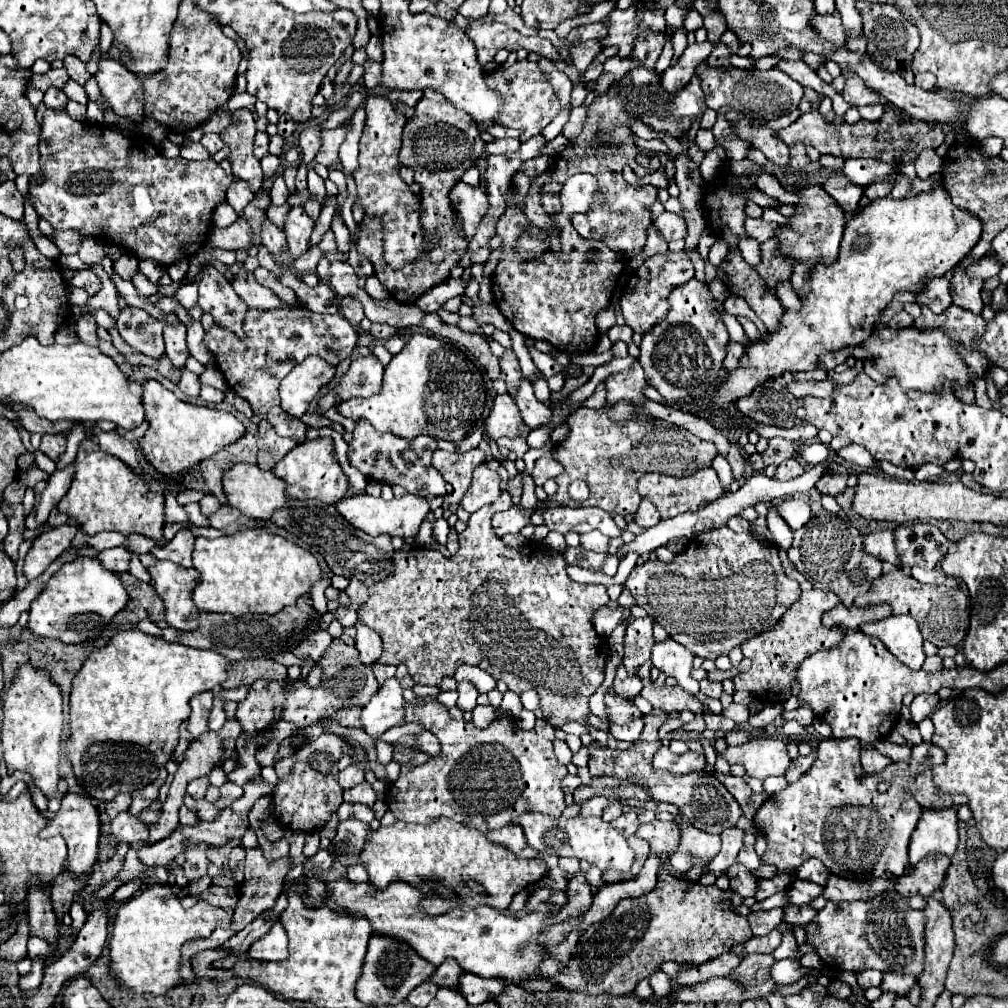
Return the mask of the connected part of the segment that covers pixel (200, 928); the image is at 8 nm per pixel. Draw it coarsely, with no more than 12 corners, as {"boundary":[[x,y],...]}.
{"boundary":[[154,884],[114,916],[110,972],[136,994],[182,982],[180,946],[232,916]]}

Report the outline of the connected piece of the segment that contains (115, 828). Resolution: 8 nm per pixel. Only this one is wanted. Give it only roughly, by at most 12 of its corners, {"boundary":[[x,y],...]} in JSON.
{"boundary":[[122,812],[112,820],[112,834],[126,844],[146,842],[148,826]]}

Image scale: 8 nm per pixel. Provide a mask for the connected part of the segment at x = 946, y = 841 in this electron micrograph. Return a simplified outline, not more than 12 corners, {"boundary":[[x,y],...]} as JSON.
{"boundary":[[924,808],[910,842],[910,864],[930,852],[952,856],[956,808]]}

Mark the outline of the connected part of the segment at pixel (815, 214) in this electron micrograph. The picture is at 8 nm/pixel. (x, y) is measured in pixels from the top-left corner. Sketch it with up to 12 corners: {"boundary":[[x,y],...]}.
{"boundary":[[822,186],[798,190],[802,202],[776,238],[778,252],[834,264],[844,210]]}

